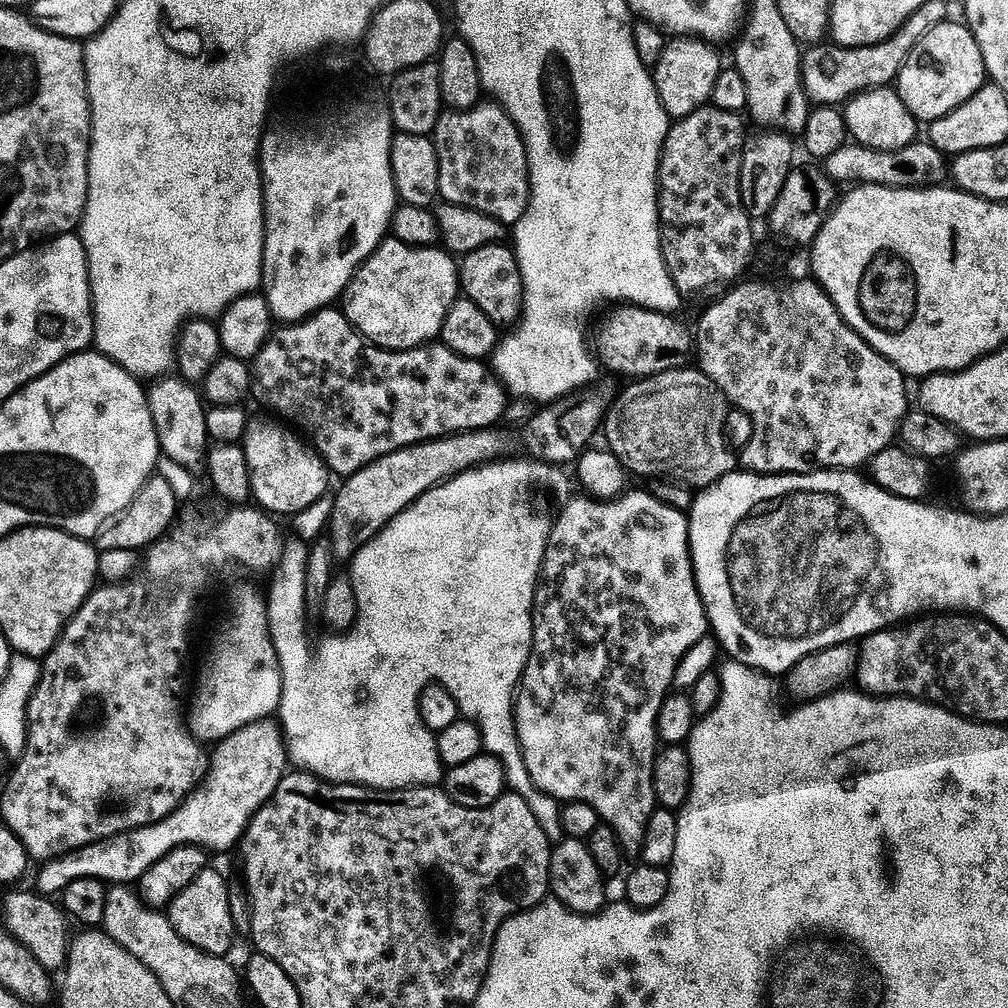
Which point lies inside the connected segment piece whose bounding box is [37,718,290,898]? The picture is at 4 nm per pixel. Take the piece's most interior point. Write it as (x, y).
(248, 766)

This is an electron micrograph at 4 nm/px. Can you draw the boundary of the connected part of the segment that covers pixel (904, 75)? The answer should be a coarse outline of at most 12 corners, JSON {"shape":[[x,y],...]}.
{"shape":[[963,23],[931,28],[898,77],[902,102],[931,122],[986,83]]}

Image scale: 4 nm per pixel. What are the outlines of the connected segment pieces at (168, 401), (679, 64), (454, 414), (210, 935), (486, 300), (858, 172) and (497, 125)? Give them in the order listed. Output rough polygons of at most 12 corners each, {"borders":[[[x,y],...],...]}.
{"borders":[[[182,378],[147,389],[160,451],[194,474],[210,441],[205,401]],[[695,38],[669,43],[654,69],[673,121],[711,101],[720,56]],[[329,306],[254,361],[347,478],[490,428],[510,396],[443,346],[381,350]],[[206,870],[166,915],[189,949],[224,958],[236,940],[228,884]],[[482,246],[459,261],[463,295],[490,322],[523,317],[516,253]],[[849,142],[822,167],[841,185],[939,188],[949,157],[931,142],[893,152]],[[499,106],[445,111],[444,204],[515,226],[532,201],[524,137]]]}

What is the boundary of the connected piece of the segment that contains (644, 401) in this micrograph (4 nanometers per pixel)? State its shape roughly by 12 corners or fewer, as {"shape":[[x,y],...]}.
{"shape":[[699,367],[630,383],[602,425],[629,473],[703,490],[737,471]]}

